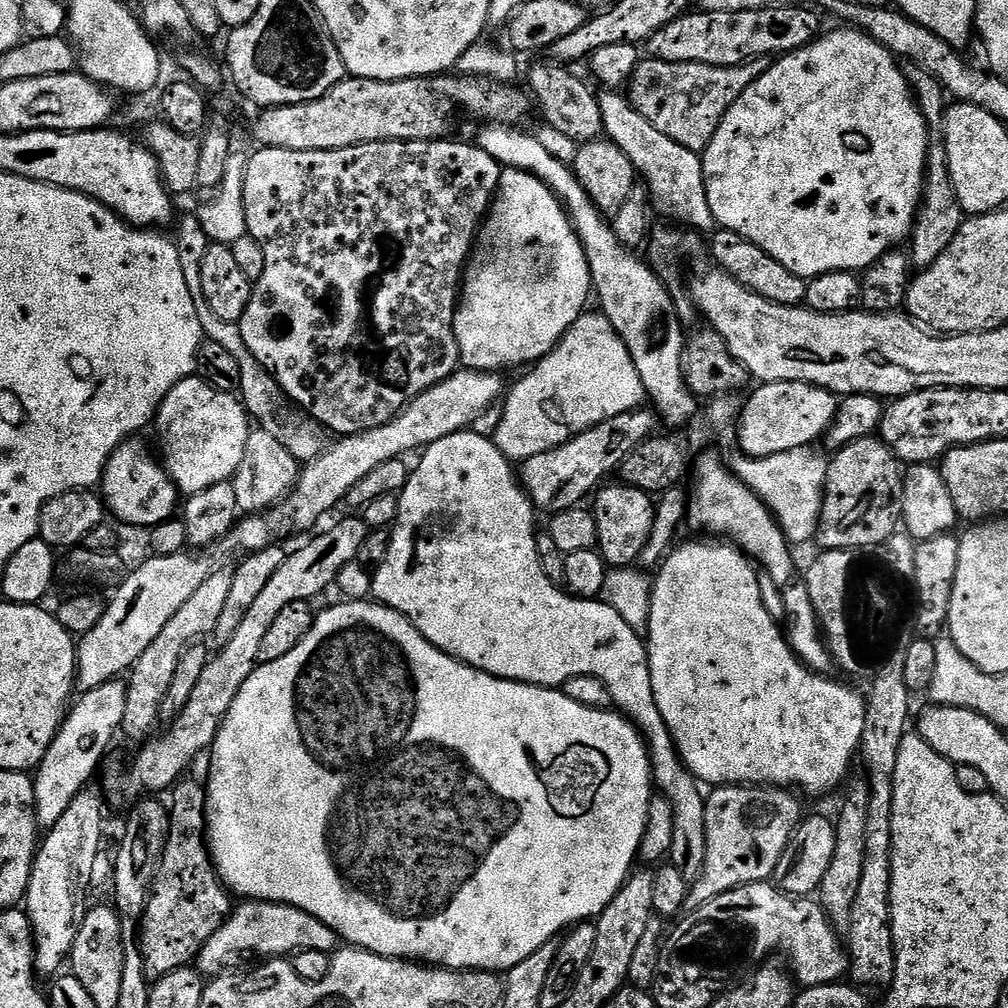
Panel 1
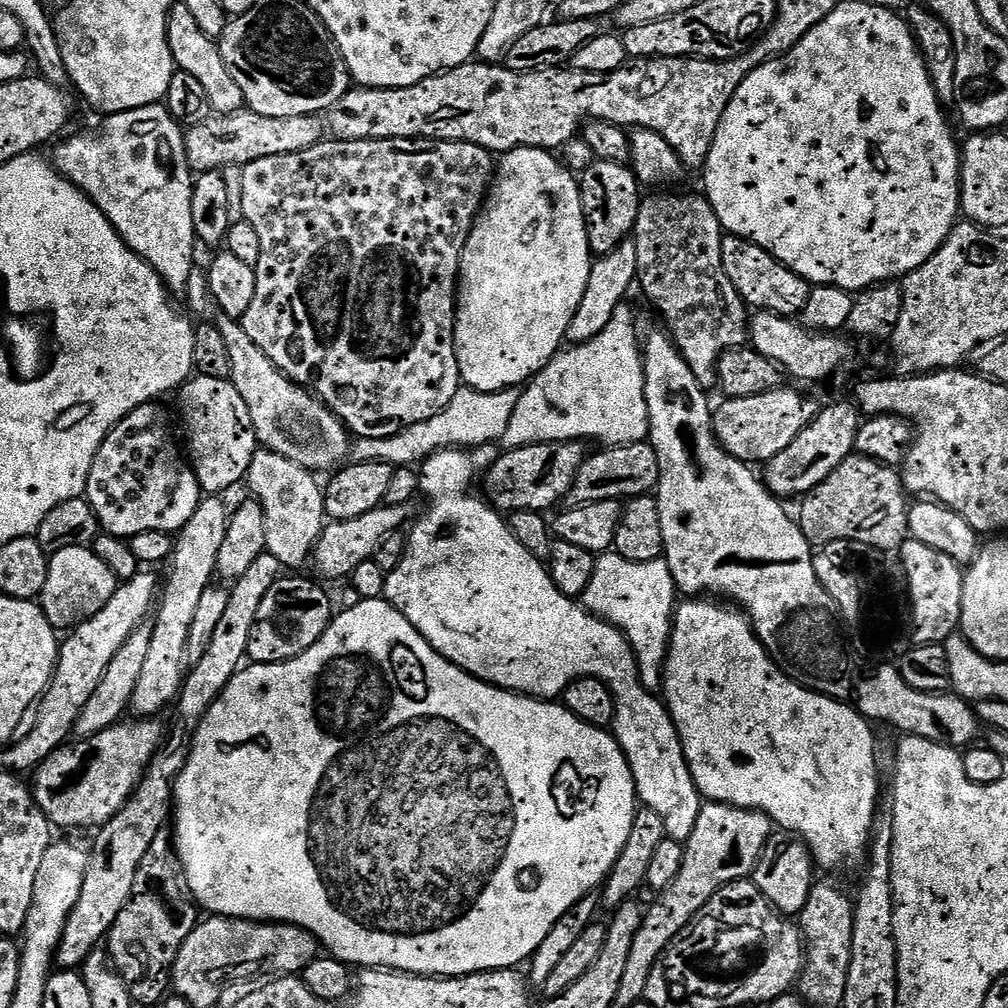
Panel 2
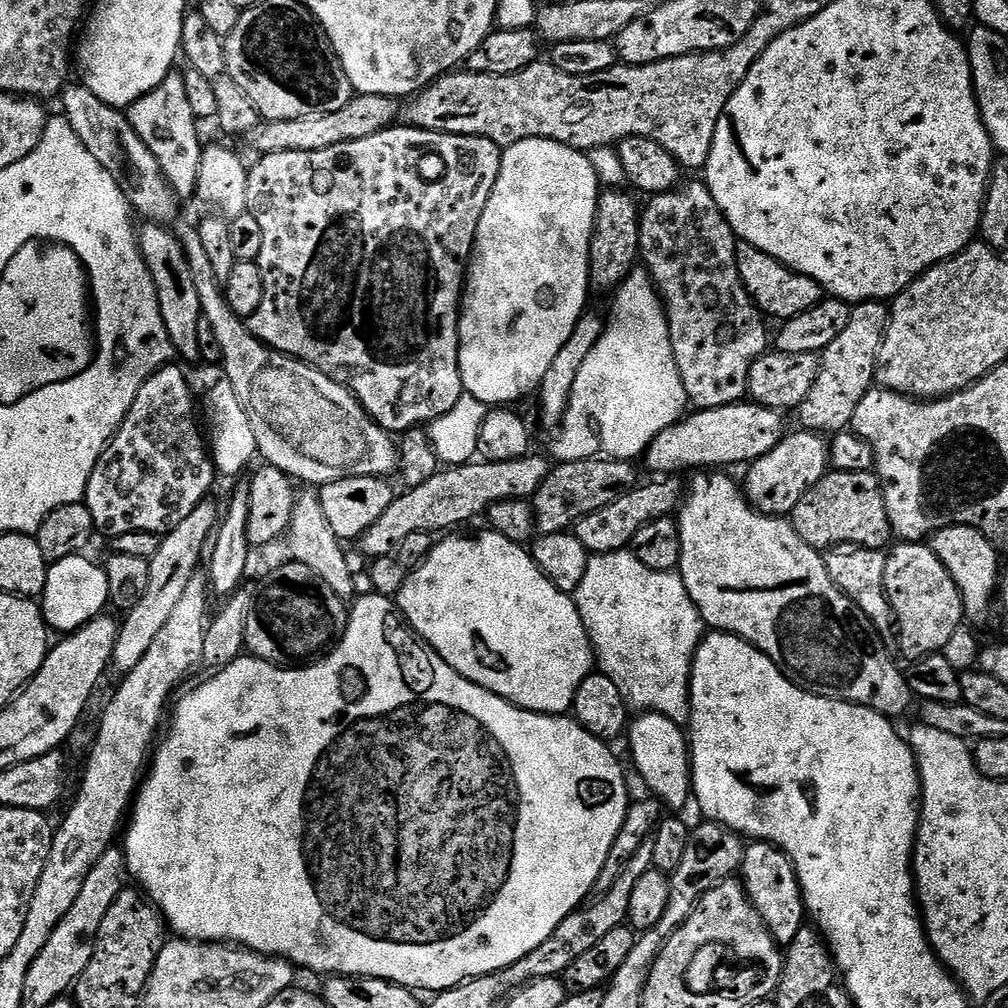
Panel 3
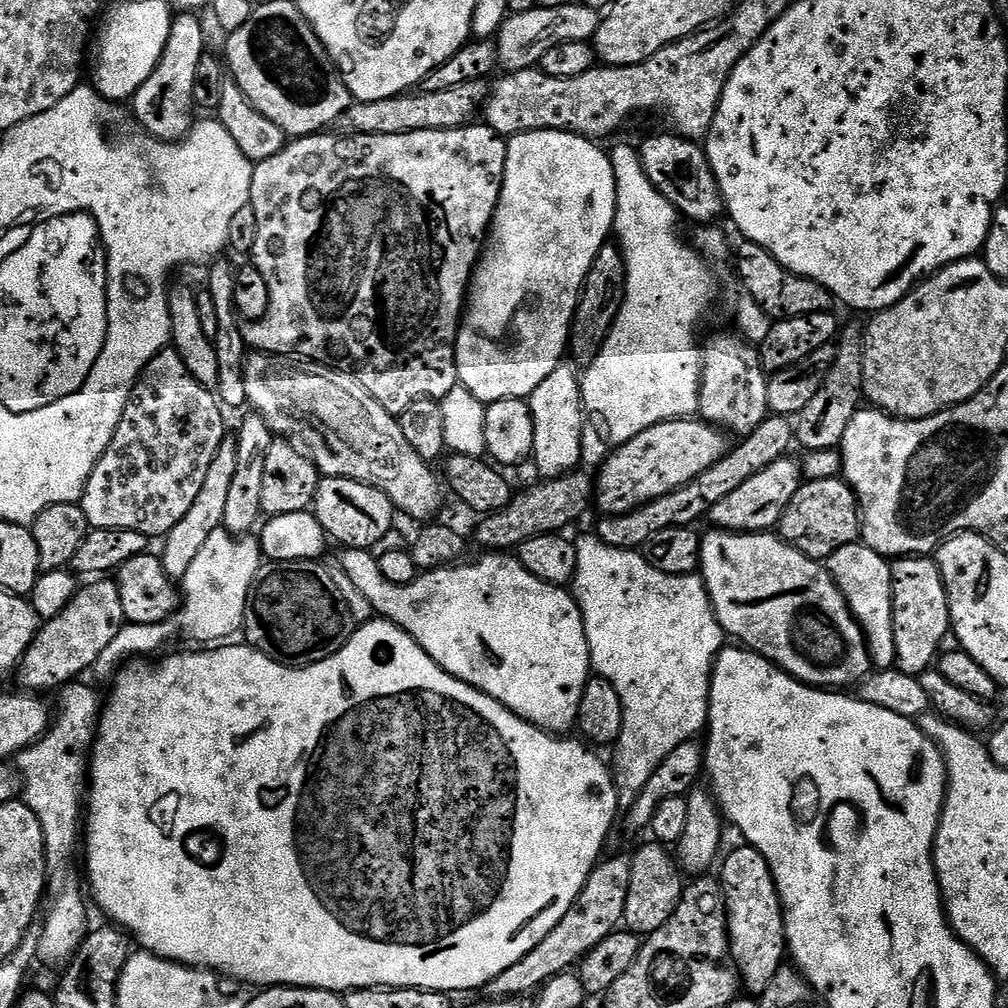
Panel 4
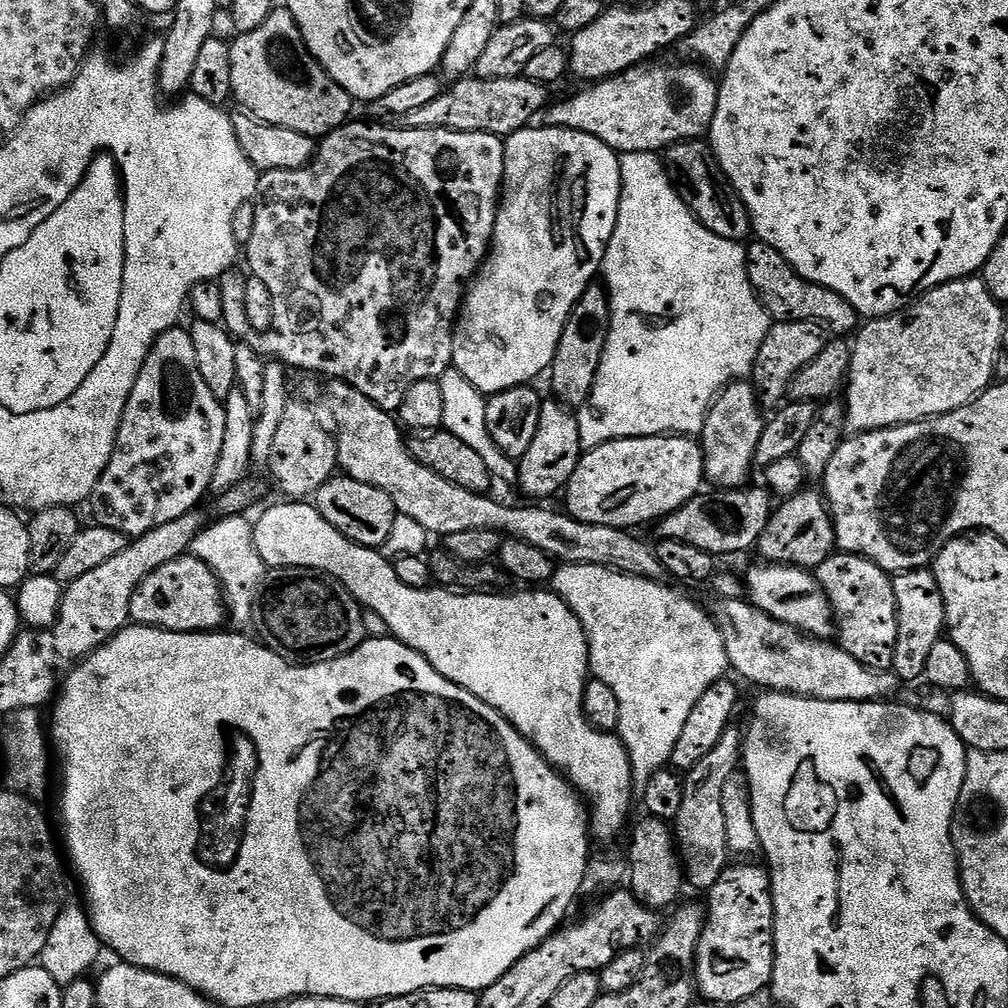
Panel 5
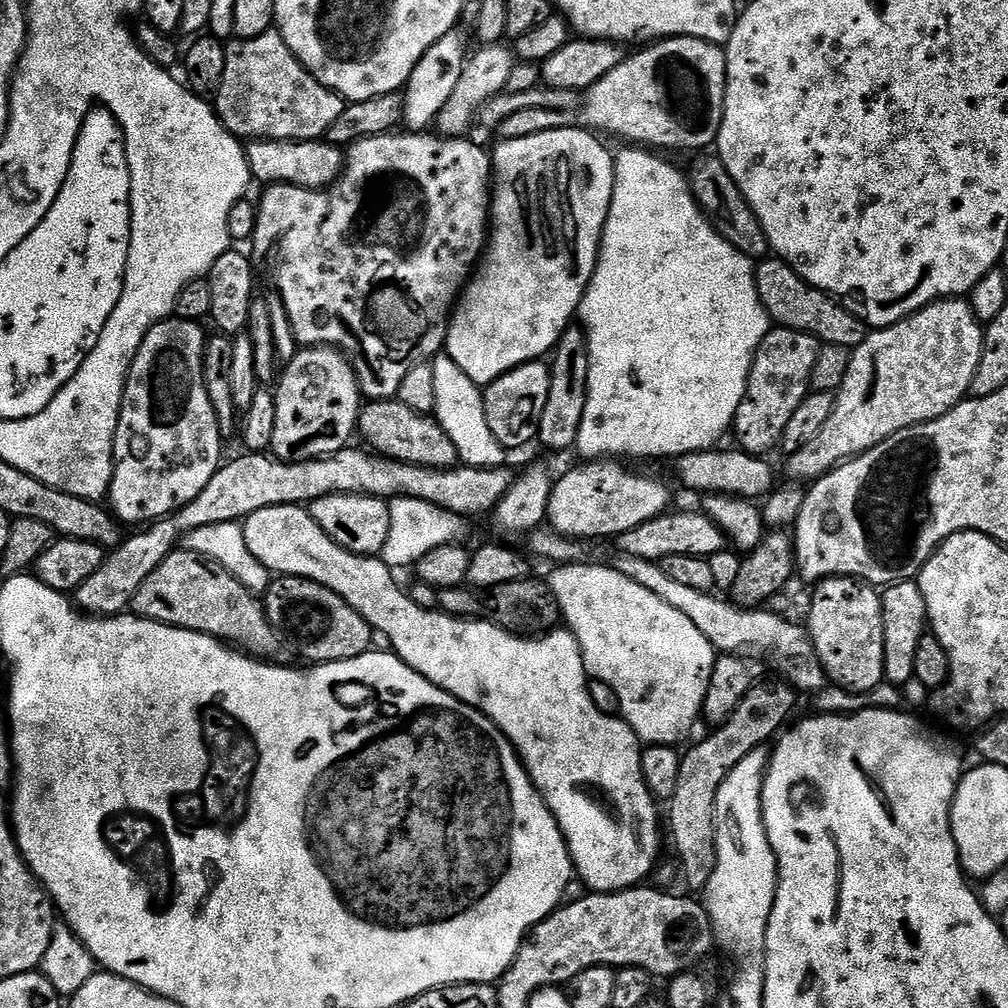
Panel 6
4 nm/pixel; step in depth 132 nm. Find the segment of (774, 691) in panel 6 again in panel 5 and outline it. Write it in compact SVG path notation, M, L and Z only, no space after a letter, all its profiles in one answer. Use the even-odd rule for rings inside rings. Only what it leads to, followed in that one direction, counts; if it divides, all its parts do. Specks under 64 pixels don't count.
M730 726L722 738L718 738L718 746L714 746L714 750L710 750L710 754L706 754L706 758L702 758L702 762L698 762L698 766L694 766L683 777L682 810L678 810L674 821L674 837L682 861L683 879L688 888L712 888L725 868L729 867L724 788L737 775L735 772L738 772L741 764L742 732L736 726Z

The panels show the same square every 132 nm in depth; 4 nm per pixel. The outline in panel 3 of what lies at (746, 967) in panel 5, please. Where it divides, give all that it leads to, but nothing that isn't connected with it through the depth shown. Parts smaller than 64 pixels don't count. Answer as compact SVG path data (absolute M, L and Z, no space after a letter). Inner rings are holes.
M749 843L745 847L738 876L746 890L748 900L764 919L764 925L768 927L777 944L786 946L794 942L794 934L798 934L798 930L805 927L806 909L796 871L787 854L772 844Z

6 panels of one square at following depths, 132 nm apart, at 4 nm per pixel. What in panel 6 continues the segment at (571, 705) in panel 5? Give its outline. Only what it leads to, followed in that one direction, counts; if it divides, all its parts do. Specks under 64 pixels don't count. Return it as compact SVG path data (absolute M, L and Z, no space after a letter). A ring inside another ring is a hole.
M298 504L270 506L266 510L258 510L248 516L243 529L254 558L258 558L258 562L265 564L269 572L280 576L301 576L307 580L318 582L327 588L332 588L339 596L346 598L346 602L350 602L350 606L354 606L354 610L358 610L358 614L362 614L362 618L366 618L368 624L372 625L373 628L385 631L392 643L391 651L407 661L416 672L423 673L432 684L437 684L439 688L447 690L450 695L464 700L471 708L480 709L485 716L490 717L500 727L505 736L512 741L512 745L516 747L520 759L524 761L531 775L533 784L536 785L540 795L547 800L548 808L556 815L556 820L559 821L560 828L564 831L564 840L568 843L568 852L572 855L575 875L579 879L581 876L589 884L589 889L592 892L620 892L623 888L635 888L643 885L647 881L644 879L648 875L650 877L653 875L658 864L656 859L660 856L660 812L656 809L658 801L646 786L642 774L642 762L640 761L642 741L623 718L602 711L594 702L594 698L588 689L590 677L584 668L584 649L575 631L560 632L561 630L553 630L539 638L525 638L523 635L501 628L498 624L493 624L487 618L461 618L450 616L448 613L435 608L425 608L415 600L407 587L404 589L396 581L397 573L389 568L383 559L376 556L359 556L356 552L344 548L343 545L336 542L333 536L328 536L326 530L314 519L307 507Z

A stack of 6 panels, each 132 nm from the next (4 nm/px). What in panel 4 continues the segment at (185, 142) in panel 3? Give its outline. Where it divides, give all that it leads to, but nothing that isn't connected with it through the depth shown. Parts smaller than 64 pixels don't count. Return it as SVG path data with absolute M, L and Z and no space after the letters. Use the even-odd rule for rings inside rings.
M184 12L173 19L170 26L170 38L166 38L166 46L162 50L162 58L158 62L158 66L150 74L150 78L146 78L146 82L142 82L142 86L136 95L131 97L130 105L136 111L136 120L141 124L143 131L149 137L162 140L165 142L175 142L180 140L192 128L194 123L194 115L197 111L194 102L194 73L198 70L198 62L202 62L202 58L206 55L204 48L204 28L200 25L200 20L190 13Z

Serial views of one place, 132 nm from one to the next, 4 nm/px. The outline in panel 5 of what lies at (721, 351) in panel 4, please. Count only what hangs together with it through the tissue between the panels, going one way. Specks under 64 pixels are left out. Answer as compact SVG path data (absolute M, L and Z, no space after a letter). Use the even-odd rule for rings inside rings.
M747 379L733 380L712 401L698 443L704 455L704 478L713 489L742 488L749 483L748 475L754 472L756 447L766 423L763 414L760 397Z

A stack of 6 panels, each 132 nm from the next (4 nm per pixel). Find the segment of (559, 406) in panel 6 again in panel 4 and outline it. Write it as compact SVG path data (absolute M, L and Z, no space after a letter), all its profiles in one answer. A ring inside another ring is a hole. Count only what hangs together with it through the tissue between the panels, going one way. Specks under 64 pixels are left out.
M615 243L604 244L586 274L584 288L580 292L580 300L576 304L576 313L572 319L572 329L568 332L567 351L577 365L595 365L598 354L618 318L620 308L624 305L625 282L624 255Z

